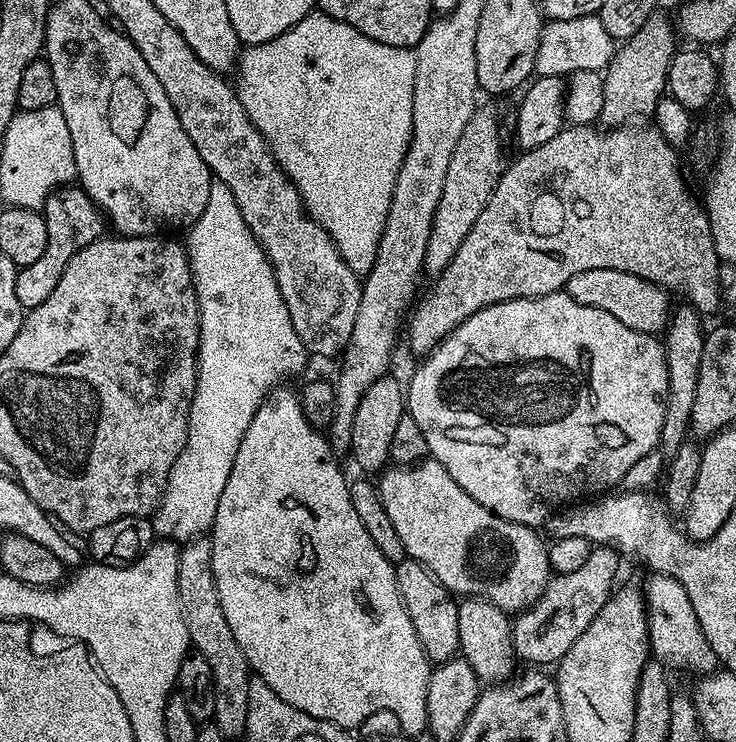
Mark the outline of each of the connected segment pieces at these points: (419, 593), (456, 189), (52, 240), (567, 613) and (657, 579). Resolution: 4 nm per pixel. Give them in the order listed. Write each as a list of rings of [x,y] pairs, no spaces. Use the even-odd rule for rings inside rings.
[[[405,558],[395,565],[395,570],[406,614],[410,614],[410,622],[418,634],[418,642],[422,642],[429,661],[453,659],[460,650],[457,597],[446,586],[442,586],[442,582],[438,582],[438,578],[434,578],[434,574],[426,570],[426,566],[416,560]]]
[[[477,106],[462,130],[462,138],[458,138],[458,146],[454,146],[454,158],[450,158],[450,167],[446,169],[442,198],[436,207],[430,238],[426,242],[423,271],[427,275],[429,272],[429,277],[439,276],[446,266],[450,266],[450,258],[458,254],[458,246],[462,246],[466,234],[470,234],[474,222],[478,222],[478,214],[486,210],[490,194],[494,186],[498,186],[505,167],[504,148],[500,145],[500,116],[492,108]]]
[[[79,186],[54,189],[44,199],[42,211],[46,222],[46,251],[35,262],[30,262],[30,266],[19,269],[14,282],[18,302],[22,302],[25,310],[37,308],[42,302],[46,302],[54,286],[58,286],[58,278],[62,278],[62,270],[70,266],[70,258],[74,258],[78,250],[90,246],[105,235],[106,217],[104,213]]]
[[[611,546],[593,547],[590,558],[579,570],[565,576],[553,575],[544,587],[543,594],[535,600],[531,608],[525,608],[511,621],[512,645],[517,657],[528,666],[555,666],[578,642],[582,630],[594,622],[594,614],[602,610],[614,585],[617,583],[616,571],[622,563],[621,557]]]
[[[661,572],[649,575],[646,587],[646,603],[648,606],[648,642],[656,648],[661,664],[669,669],[693,668],[696,674],[711,674],[717,671],[718,661],[712,648],[706,642],[706,634],[702,634],[702,626],[698,626],[698,614],[694,614],[694,606],[690,600],[686,602],[664,602],[664,579],[668,576]]]

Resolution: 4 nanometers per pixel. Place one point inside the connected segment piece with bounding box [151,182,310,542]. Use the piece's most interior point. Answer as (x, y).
(248, 346)

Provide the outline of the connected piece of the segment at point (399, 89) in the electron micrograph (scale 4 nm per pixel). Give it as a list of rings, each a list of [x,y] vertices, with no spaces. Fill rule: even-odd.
[[[313,10],[306,18],[302,18],[302,22],[298,22],[293,28],[286,30],[286,34],[280,34],[278,38],[265,44],[245,47],[241,51],[238,61],[240,84],[237,83],[235,89],[250,122],[254,122],[254,126],[262,134],[262,138],[266,138],[266,142],[272,147],[272,153],[276,155],[280,169],[294,182],[308,215],[324,227],[326,234],[330,234],[334,246],[342,254],[342,258],[348,263],[350,270],[354,270],[358,274],[366,274],[374,266],[380,239],[384,233],[384,223],[390,210],[392,191],[396,185],[398,170],[408,152],[408,143],[412,140],[415,65],[413,49],[386,46],[382,42],[374,42],[370,38],[366,38],[366,34],[354,30],[354,26],[346,26],[346,22],[338,22],[319,10]]]

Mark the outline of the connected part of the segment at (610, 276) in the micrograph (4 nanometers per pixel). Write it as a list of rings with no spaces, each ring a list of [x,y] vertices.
[[[603,268],[602,270],[585,270],[582,274],[574,274],[570,278],[566,291],[574,302],[582,302],[582,306],[598,306],[598,310],[606,310],[606,314],[614,314],[618,322],[630,326],[630,330],[660,334],[668,327],[668,318],[674,307],[669,293],[658,284],[638,278],[634,274],[626,274],[618,270]]]

